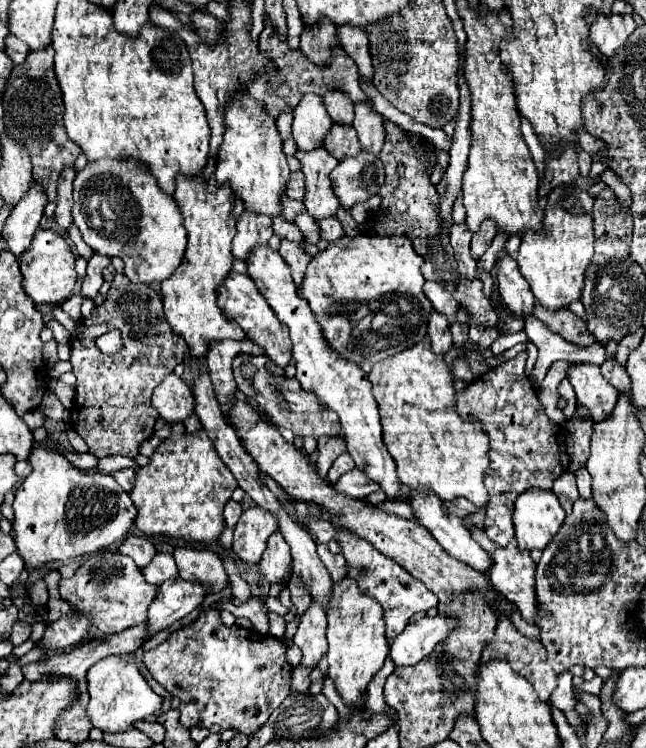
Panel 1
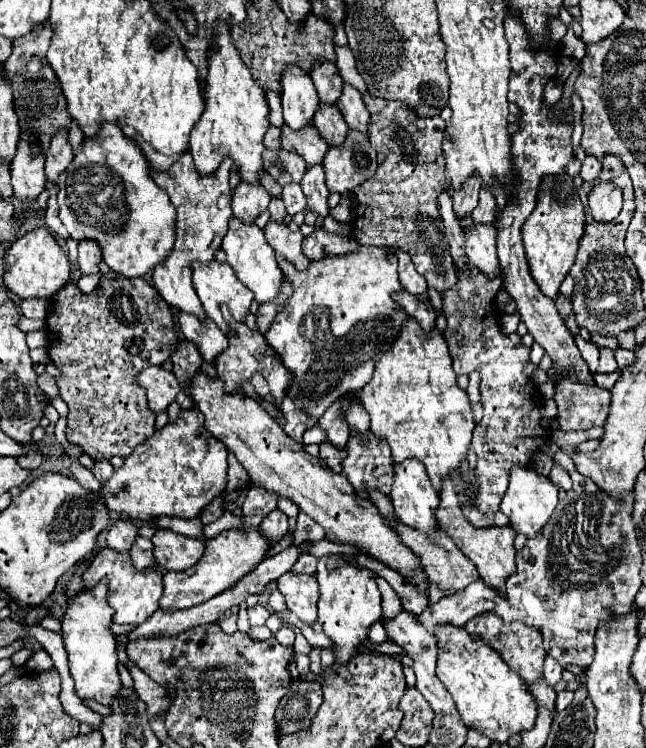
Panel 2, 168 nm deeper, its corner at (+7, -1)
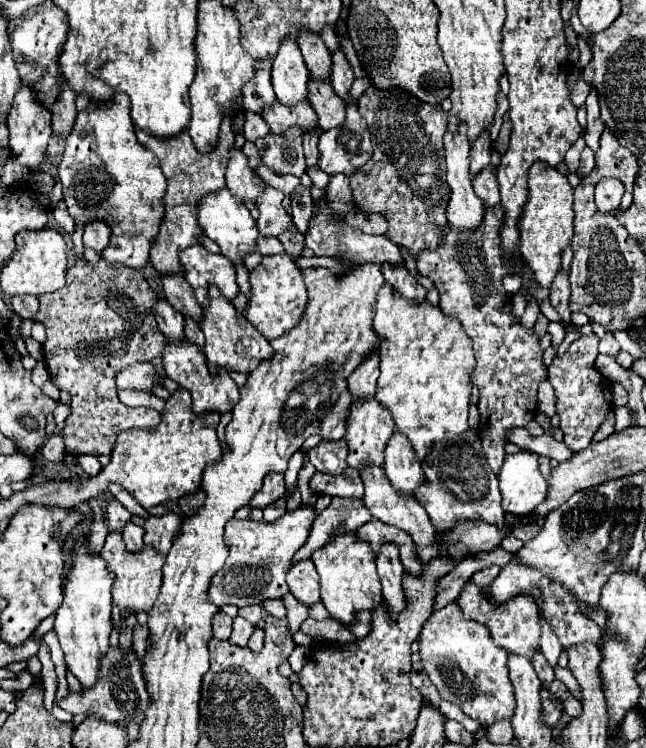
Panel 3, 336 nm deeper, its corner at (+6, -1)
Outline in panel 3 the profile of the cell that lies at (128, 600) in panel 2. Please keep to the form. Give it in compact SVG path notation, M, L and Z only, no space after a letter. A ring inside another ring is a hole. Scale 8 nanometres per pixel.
M111 532L101 550L101 558L107 562L109 570L115 574L113 604L117 604L119 610L131 610L133 614L149 612L149 608L153 606L161 590L161 566L165 562L165 556L159 550L153 550L151 546L145 546L141 552L127 552L121 534Z

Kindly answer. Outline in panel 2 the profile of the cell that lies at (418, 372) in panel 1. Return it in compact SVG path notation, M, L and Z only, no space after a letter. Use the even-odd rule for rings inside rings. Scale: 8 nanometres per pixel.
M408 316L396 342L392 344L388 354L384 354L384 358L376 364L372 380L360 390L360 400L370 414L372 432L378 438L388 440L394 462L404 462L406 458L420 460L426 466L434 490L440 492L442 480L448 476L448 472L460 468L462 460L468 456L468 446L472 442L472 432L474 432L472 406L468 402L466 392L456 384L452 358L442 332L438 328L426 332L412 316Z

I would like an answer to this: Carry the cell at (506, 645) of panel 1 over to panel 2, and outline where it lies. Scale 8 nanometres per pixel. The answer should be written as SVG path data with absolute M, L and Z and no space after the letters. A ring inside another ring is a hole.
M486 612L486 614L480 614L476 618L470 618L464 628L470 634L480 634L484 638L484 642L490 644L502 656L502 660L516 674L520 674L528 682L528 686L532 686L538 680L538 676L542 676L542 662L544 662L546 650L542 646L542 634L534 626L526 626L522 622L510 622L510 624L506 624L494 612Z

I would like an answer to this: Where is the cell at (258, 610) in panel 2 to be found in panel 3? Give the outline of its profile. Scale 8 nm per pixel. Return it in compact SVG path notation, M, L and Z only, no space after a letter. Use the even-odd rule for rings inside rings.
M261 604L245 606L245 608L241 608L241 610L239 610L239 616L247 618L247 620L249 620L253 626L257 626L257 624L259 624L259 620L261 620L261 614L263 614L263 606L261 606Z

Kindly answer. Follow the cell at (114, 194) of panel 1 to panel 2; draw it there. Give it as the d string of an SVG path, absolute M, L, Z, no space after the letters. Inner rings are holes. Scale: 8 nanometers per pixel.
M104 122L96 142L84 138L82 150L60 174L58 188L60 220L68 234L74 240L96 240L110 270L126 278L144 276L172 250L176 210L166 190L150 178L148 162L144 162L136 142L128 142L116 124Z

